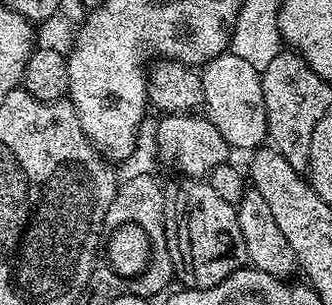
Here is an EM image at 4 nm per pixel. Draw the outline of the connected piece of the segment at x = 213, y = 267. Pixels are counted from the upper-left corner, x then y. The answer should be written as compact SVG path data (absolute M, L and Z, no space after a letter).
M180 178L175 181L165 185L162 200L165 240L174 276L183 283L181 285L185 289L208 289L224 282L224 278L247 263L244 238L238 225L238 210L235 205L224 202L224 198L220 198L220 194L216 194L207 181L198 178Z

